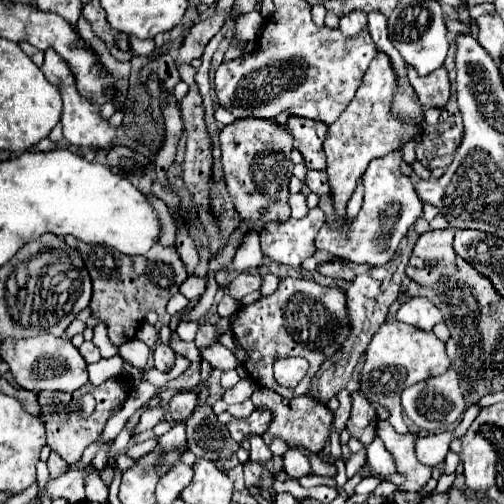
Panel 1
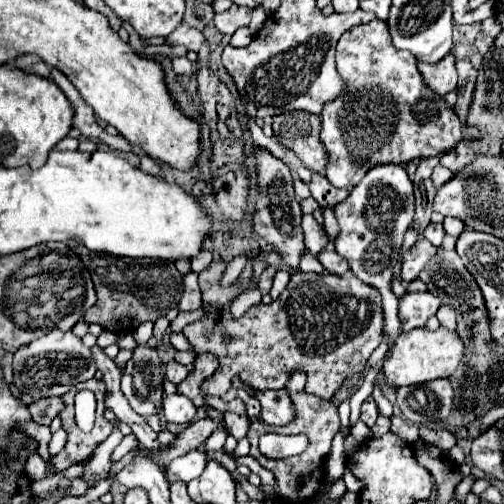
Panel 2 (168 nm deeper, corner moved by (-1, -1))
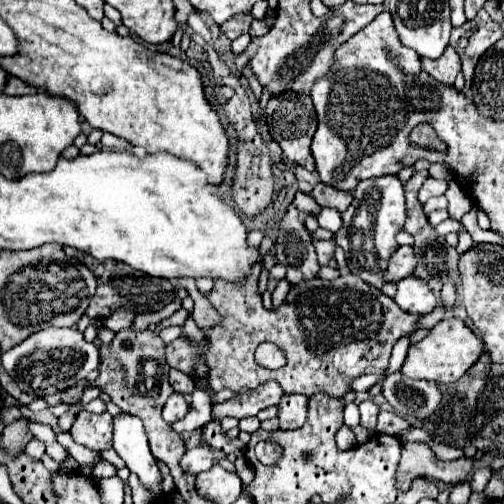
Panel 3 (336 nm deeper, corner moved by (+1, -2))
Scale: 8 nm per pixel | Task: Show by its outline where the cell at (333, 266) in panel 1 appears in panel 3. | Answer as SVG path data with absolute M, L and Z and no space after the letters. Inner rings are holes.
M317 240L315 250L317 250L321 266L331 266L331 268L337 266L337 262L333 258L333 254L335 254L335 242L333 240L329 240L329 242L327 240Z

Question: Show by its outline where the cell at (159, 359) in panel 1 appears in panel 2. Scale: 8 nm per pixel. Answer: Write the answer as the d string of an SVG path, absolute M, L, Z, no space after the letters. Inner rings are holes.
M169 361L165 365L165 377L171 381L171 383L181 383L185 377L187 377L187 367L177 363L177 361Z

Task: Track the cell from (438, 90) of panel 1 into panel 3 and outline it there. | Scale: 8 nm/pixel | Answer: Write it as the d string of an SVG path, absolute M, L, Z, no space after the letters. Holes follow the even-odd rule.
M447 46L447 50L441 54L441 58L437 58L437 60L423 58L421 62L423 62L423 68L429 76L433 76L437 82L447 84L447 86L453 86L455 76L461 70L461 62L459 62L459 56L453 50L453 46Z

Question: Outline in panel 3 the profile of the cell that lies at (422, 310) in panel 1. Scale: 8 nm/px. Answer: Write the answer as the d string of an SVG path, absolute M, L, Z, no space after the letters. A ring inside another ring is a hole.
M409 276L401 282L397 282L397 294L393 298L405 312L409 314L429 314L435 306L437 306L437 298L435 294L431 292L431 288L419 280L417 276Z

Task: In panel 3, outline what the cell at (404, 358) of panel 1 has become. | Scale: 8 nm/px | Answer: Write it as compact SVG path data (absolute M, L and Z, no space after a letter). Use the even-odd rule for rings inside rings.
M449 316L439 324L435 324L421 342L409 348L401 372L409 378L425 378L437 384L451 384L457 382L481 358L483 352L485 352L485 344L475 336L475 332L467 326L467 322Z

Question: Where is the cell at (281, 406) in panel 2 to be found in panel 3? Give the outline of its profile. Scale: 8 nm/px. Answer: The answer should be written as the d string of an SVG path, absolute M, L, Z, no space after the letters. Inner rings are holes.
M285 394L279 404L281 430L297 430L305 424L309 398L303 394Z

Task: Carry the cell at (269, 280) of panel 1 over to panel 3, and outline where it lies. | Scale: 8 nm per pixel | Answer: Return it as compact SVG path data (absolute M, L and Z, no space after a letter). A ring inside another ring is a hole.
M281 280L281 282L277 284L277 288L275 288L275 292L273 292L273 308L281 306L281 304L285 302L289 290L291 290L291 284L289 284L287 280Z

